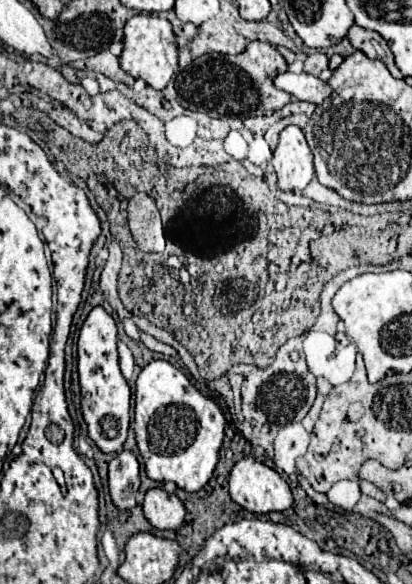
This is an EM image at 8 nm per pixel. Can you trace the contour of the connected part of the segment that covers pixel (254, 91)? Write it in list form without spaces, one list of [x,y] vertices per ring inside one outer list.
[[[250,42],[250,46],[246,46],[246,50],[242,54],[236,54],[236,56],[206,54],[206,56],[192,60],[184,70],[180,70],[176,74],[178,102],[186,110],[196,108],[198,112],[204,112],[212,118],[222,118],[222,114],[234,116],[234,118],[248,118],[248,116],[260,116],[260,114],[270,116],[272,112],[280,110],[284,104],[290,102],[290,96],[272,84],[272,80],[284,70],[286,70],[286,60],[268,42]]]

